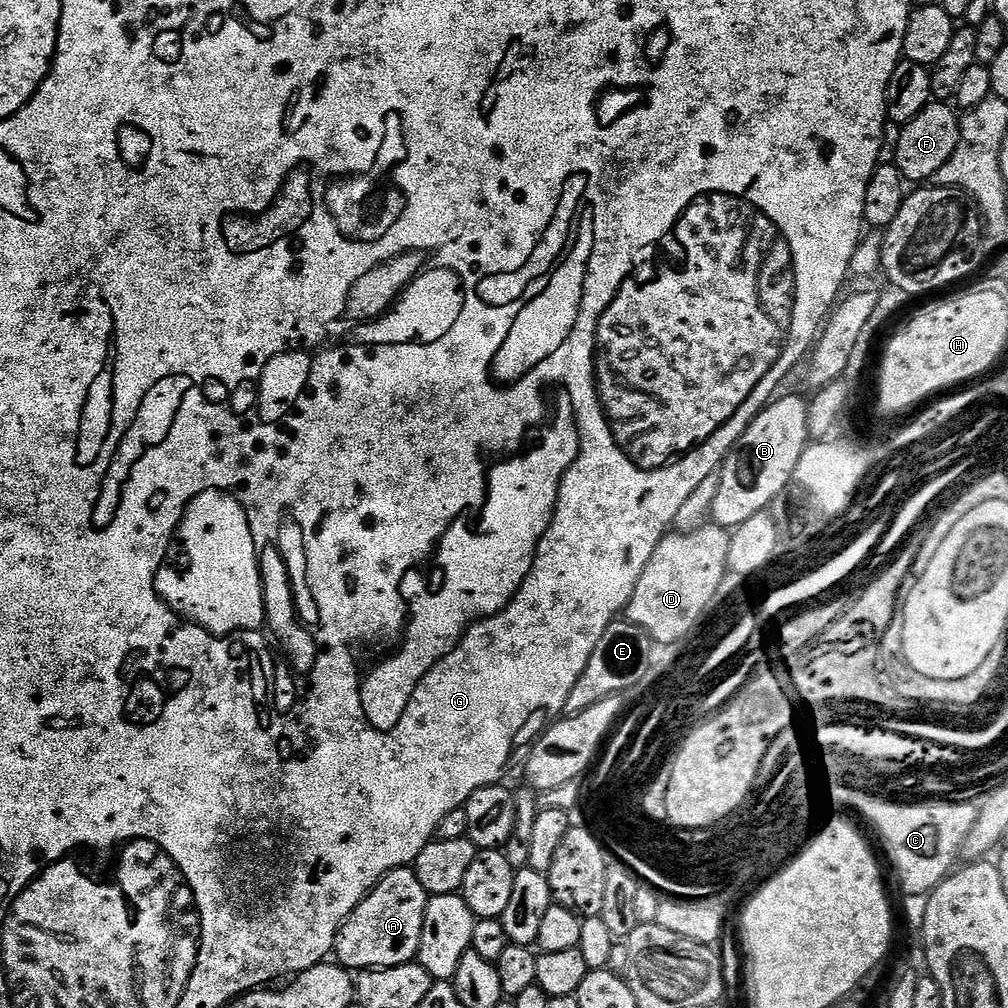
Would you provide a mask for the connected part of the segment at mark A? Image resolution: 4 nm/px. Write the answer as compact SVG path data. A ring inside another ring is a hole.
M411 867L395 868L382 877L368 897L350 913L348 921L340 926L340 933L336 935L335 959L349 970L413 963L420 951L429 899L428 891L422 882L418 882Z

